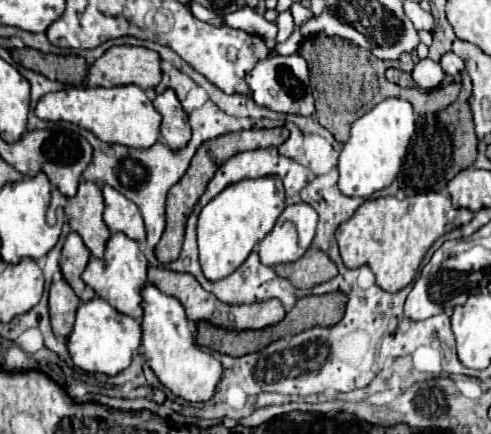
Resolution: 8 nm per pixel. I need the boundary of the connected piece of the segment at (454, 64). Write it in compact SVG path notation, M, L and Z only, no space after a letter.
M454 52L442 54L440 60L438 60L438 64L440 64L442 72L446 72L446 74L450 74L450 76L458 76L458 72L464 70L464 62L462 62Z

